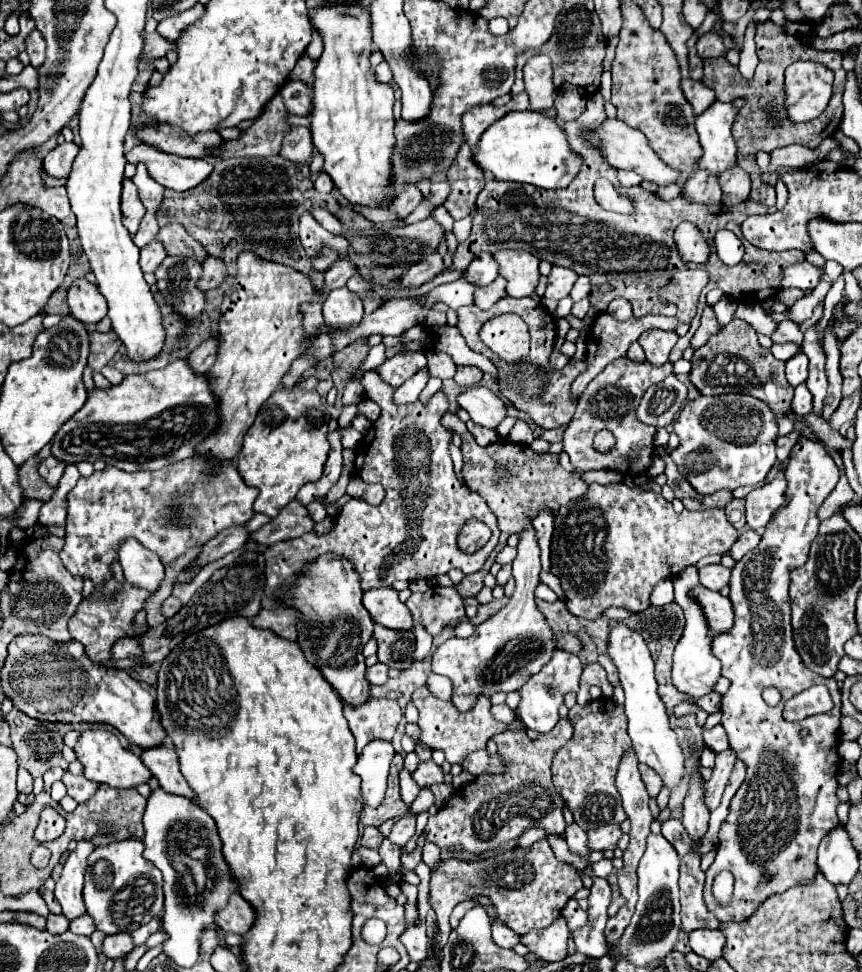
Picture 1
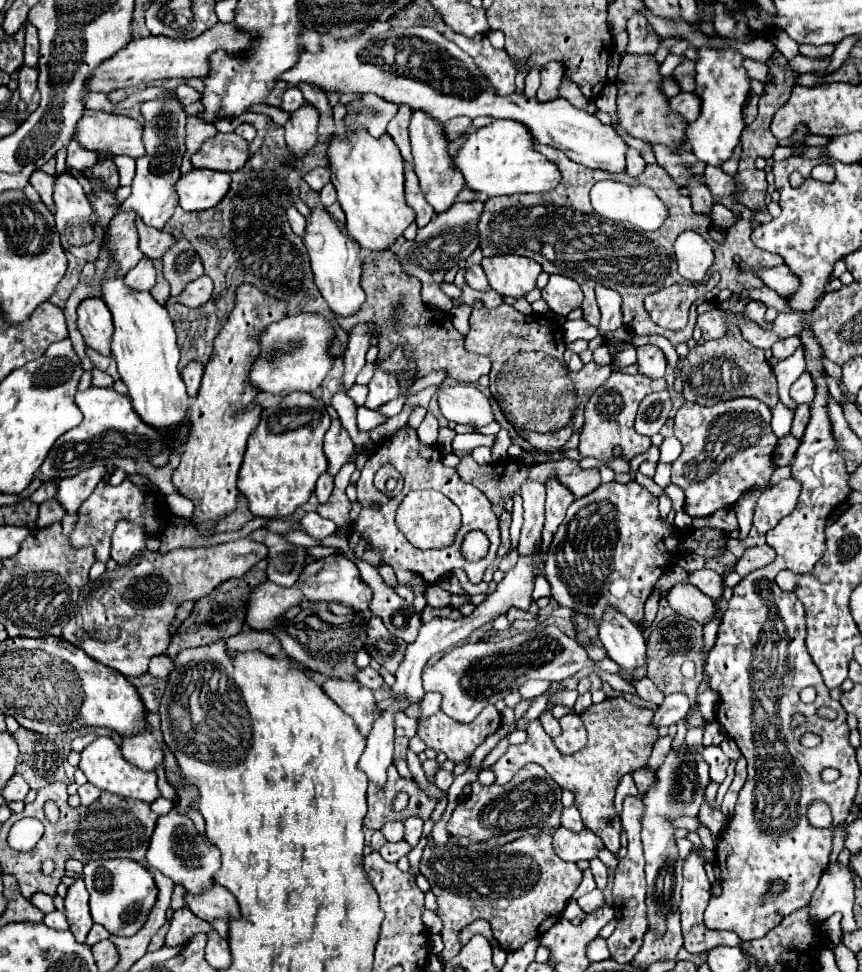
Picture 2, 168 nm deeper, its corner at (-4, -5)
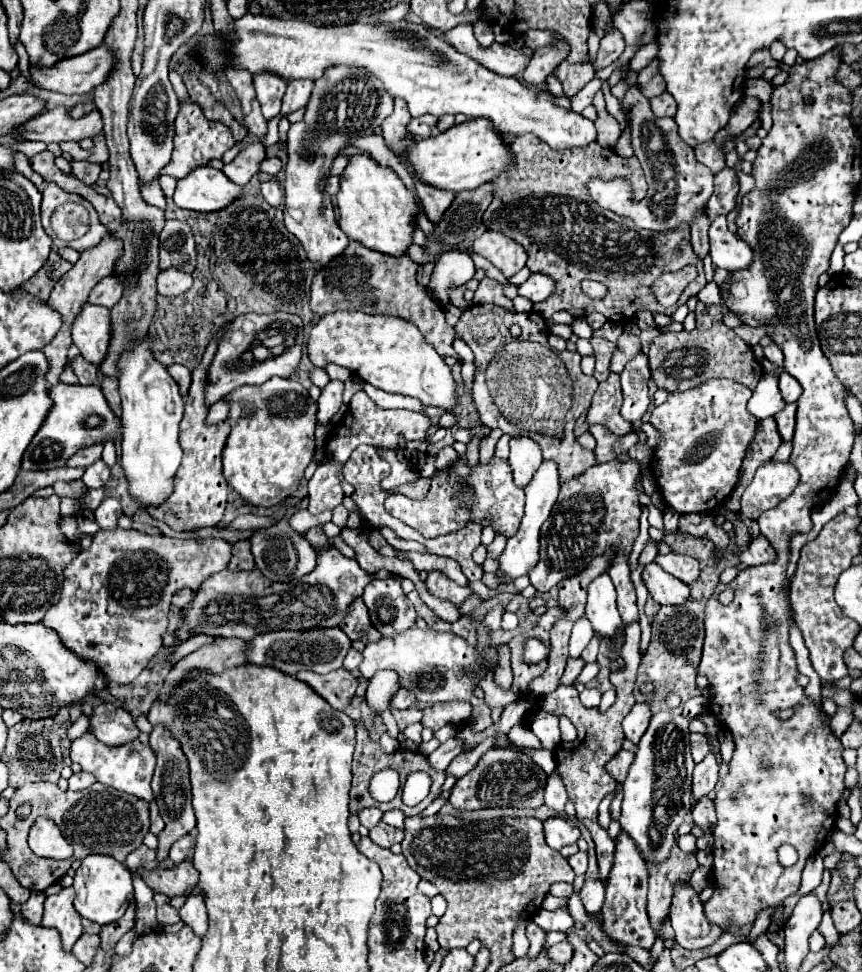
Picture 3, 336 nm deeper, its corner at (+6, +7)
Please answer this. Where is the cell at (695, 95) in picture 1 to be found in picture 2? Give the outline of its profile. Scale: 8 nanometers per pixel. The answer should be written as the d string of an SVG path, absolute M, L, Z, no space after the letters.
M678 93L670 99L670 109L690 123L700 115L700 99L696 93Z

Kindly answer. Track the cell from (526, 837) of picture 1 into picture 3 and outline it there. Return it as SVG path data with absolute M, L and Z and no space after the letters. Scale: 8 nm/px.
M550 817L544 821L544 835L552 849L562 849L580 839L580 829L568 817Z

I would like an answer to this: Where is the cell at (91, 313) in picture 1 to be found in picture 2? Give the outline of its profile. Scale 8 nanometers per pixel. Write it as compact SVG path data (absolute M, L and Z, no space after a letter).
M86 299L80 303L80 307L78 307L78 329L84 337L86 347L96 349L100 355L110 355L110 341L112 341L114 325L112 325L112 315L110 315L110 311L102 299Z

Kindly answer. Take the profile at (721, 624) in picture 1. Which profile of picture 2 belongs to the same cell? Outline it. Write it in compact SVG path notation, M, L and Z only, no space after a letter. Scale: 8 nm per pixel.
M676 583L668 595L668 605L682 617L694 619L698 623L708 623L714 617L714 599L700 593L690 583Z

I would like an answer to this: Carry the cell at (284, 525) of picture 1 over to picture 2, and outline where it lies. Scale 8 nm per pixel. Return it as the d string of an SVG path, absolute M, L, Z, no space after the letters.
M250 537L236 539L214 547L180 547L168 553L148 551L136 553L128 565L106 571L80 595L80 605L72 621L64 625L62 637L80 647L88 657L120 671L124 677L142 677L148 663L156 655L164 655L170 641L170 625L180 603L200 599L220 581L242 577L252 565L266 557L268 549Z

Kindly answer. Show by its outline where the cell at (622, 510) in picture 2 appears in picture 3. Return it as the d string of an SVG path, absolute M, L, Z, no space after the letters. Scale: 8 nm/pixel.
M632 459L628 463L610 461L586 469L580 477L560 487L560 497L554 503L554 509L548 521L542 525L540 533L540 561L530 571L530 583L536 591L550 591L560 581L582 573L590 567L594 557L604 555L606 549L614 551L614 557L606 569L612 577L618 593L618 611L624 625L638 619L636 607L636 589L632 583L632 569L628 555L638 537L638 519L640 519L640 499L636 489L638 463Z

